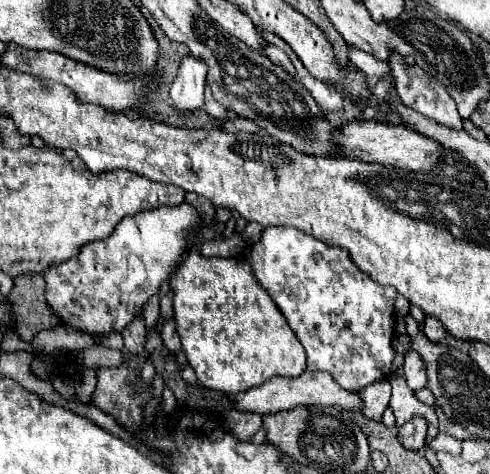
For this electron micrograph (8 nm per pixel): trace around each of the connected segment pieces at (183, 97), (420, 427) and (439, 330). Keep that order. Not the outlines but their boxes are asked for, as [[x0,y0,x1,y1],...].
[[170,53,208,111],[398,417,428,451],[422,317,446,343]]

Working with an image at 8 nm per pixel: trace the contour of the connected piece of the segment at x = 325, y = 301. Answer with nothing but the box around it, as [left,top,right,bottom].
[242,227,396,391]

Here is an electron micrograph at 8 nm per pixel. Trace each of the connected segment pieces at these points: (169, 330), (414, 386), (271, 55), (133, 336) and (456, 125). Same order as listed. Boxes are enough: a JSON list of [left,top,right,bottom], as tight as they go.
[[162,317,180,353],[404,353,426,391],[264,45,296,77],[122,315,146,355],[390,55,462,131]]

